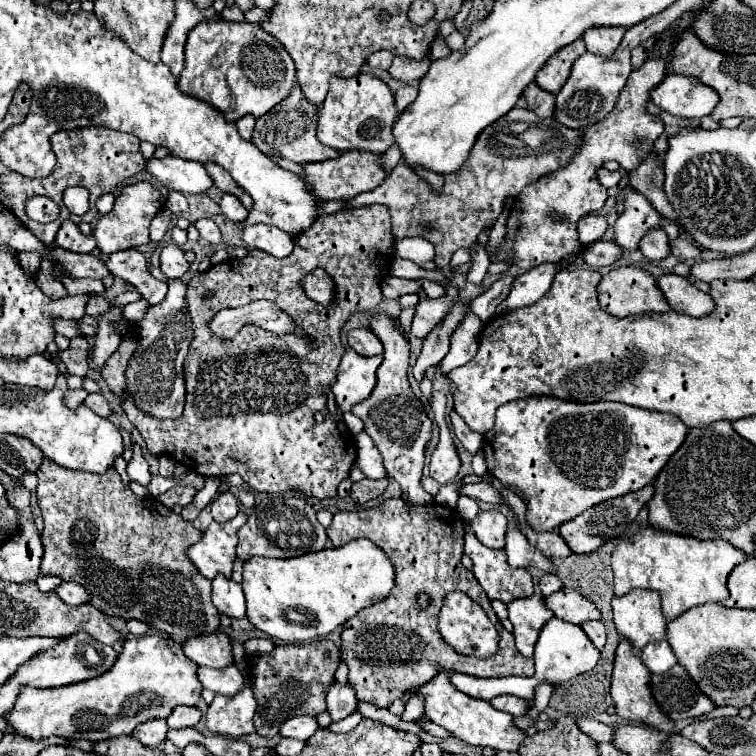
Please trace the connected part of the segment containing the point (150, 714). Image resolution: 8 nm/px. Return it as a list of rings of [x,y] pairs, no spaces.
[[[140,635],[124,643],[124,651],[108,673],[58,689],[22,687],[12,713],[6,721],[16,733],[40,739],[60,735],[66,739],[104,741],[130,735],[138,723],[168,717],[176,705],[196,705],[202,685],[196,677],[196,665],[184,657],[180,645],[158,635]]]

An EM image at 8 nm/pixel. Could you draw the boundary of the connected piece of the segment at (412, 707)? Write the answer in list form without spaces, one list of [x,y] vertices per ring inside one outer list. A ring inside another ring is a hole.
[[[416,697],[416,701],[406,701],[406,709],[400,715],[402,721],[416,721],[422,715],[422,701]]]

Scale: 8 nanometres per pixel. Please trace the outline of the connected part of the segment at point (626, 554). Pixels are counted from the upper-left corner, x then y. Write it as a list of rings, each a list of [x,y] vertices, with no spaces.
[[[646,527],[640,529],[634,537],[620,541],[612,551],[614,597],[622,597],[632,589],[656,591],[662,599],[664,617],[672,621],[700,603],[724,601],[730,595],[726,589],[730,571],[746,559],[746,553],[720,539],[700,541]]]

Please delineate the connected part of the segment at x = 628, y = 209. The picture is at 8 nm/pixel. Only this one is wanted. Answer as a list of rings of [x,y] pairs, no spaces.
[[[634,189],[626,191],[624,213],[616,219],[614,225],[614,241],[624,251],[636,251],[640,237],[646,235],[648,229],[660,227],[658,211]]]

